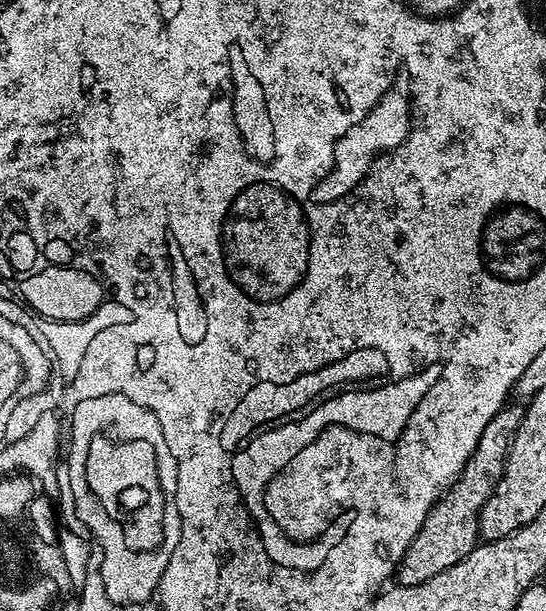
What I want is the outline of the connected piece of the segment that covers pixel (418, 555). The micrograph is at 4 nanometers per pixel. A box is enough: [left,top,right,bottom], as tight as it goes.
[395,406,524,586]

